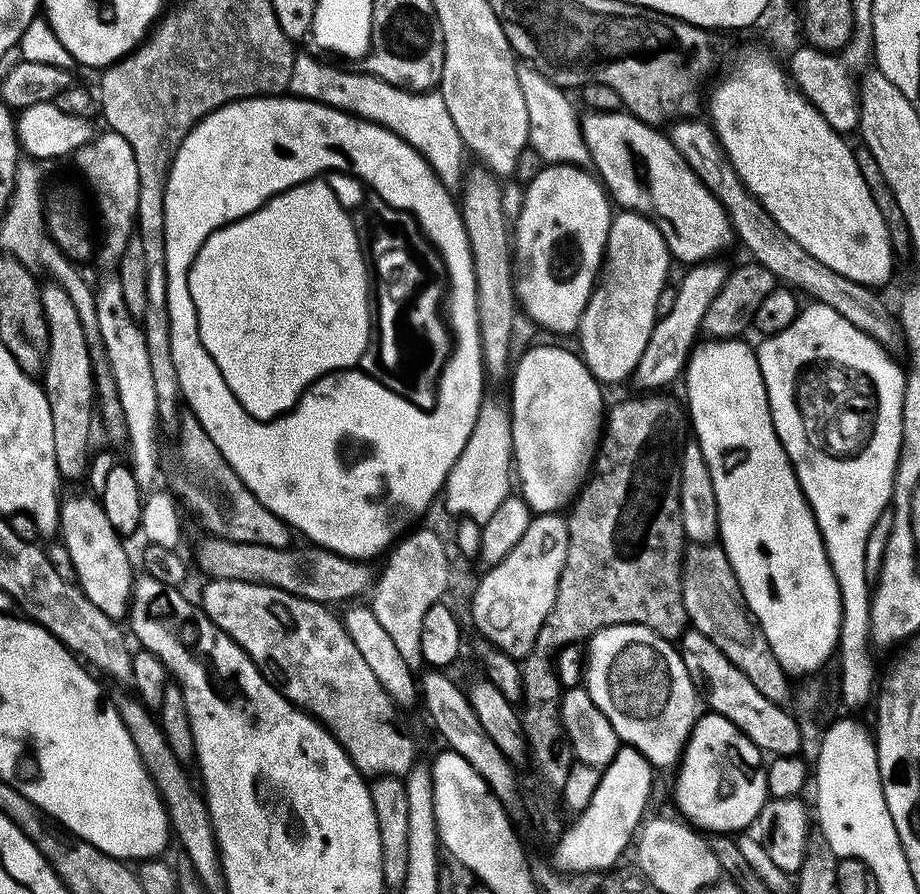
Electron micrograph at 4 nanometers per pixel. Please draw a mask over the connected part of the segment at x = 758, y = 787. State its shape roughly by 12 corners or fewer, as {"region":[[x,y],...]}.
{"region":[[697,719],[679,815],[740,834],[770,799],[766,760],[734,722]]}

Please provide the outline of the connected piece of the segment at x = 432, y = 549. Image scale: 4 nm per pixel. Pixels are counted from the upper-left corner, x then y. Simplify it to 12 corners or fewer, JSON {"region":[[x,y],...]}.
{"region":[[407,533],[388,554],[370,607],[406,663],[450,584],[439,534]]}

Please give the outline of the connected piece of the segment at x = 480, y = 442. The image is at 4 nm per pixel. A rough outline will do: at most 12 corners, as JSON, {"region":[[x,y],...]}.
{"region":[[485,399],[442,501],[484,525],[510,494],[509,411]]}

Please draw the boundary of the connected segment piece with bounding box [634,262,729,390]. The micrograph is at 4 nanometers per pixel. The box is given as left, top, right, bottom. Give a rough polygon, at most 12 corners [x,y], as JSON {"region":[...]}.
{"region":[[693,264],[634,373],[644,390],[681,379],[729,274]]}

